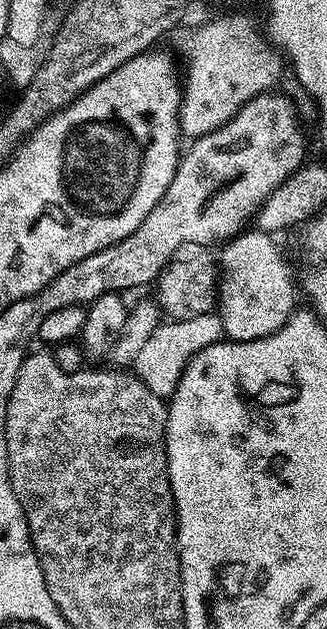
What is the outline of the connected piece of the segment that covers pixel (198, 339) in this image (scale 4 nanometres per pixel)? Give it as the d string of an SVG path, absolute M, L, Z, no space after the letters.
M216 312L195 315L189 320L169 319L158 325L157 329L147 339L147 343L139 350L131 364L132 372L136 373L138 379L149 388L155 395L162 399L172 397L181 377L193 354L203 349L213 348L214 343L222 340L223 332L221 321Z

